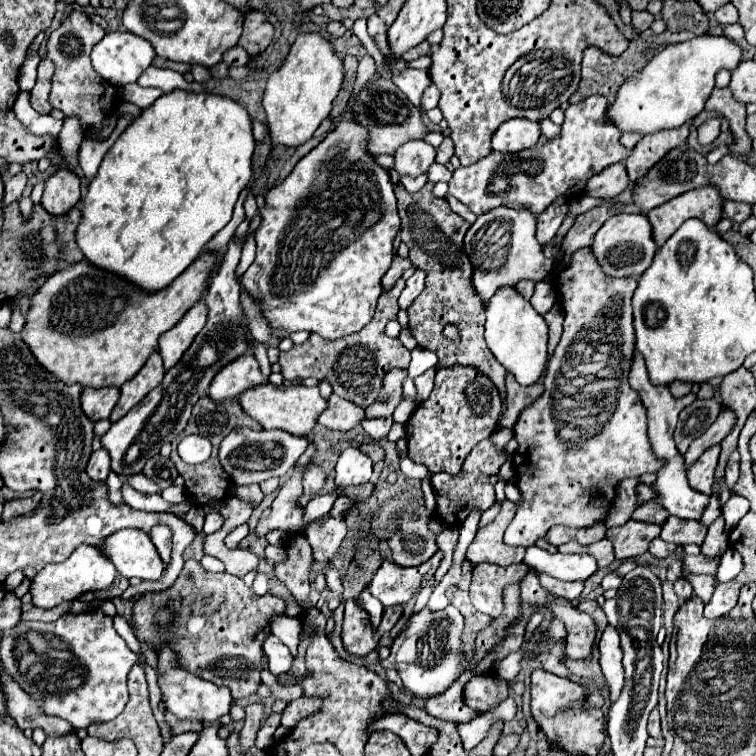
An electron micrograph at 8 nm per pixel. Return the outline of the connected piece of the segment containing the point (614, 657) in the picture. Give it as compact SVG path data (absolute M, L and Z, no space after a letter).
M607 626L601 634L599 640L599 650L601 650L601 670L607 678L609 690L611 690L611 698L609 698L609 706L615 702L615 698L619 698L619 692L623 690L623 680L625 680L625 670L623 670L623 650L621 650L621 642L619 642L619 632L611 626Z

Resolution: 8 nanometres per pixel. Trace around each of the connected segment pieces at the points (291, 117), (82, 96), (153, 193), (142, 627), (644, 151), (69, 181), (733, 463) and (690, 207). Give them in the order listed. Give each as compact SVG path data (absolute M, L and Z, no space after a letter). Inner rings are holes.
M299 32L285 62L269 76L263 94L263 108L267 112L271 140L283 146L301 146L307 142L319 124L329 116L341 84L343 60L337 56L333 42L323 38L319 32Z
M73 10L63 20L63 24L51 32L47 40L47 54L45 54L55 64L55 74L51 78L49 104L53 108L59 108L65 114L65 118L77 116L81 122L81 130L93 132L97 136L101 132L101 124L118 103L117 99L112 98L119 96L117 86L103 80L91 64L91 50L103 36L105 36L105 30L99 24L93 24L83 10ZM105 96L108 96L107 102Z
M173 90L171 94L163 94L159 96L149 108L145 108L117 138L117 142L109 148L109 152L105 154L97 176L93 178L89 190L83 196L83 206L81 206L81 222L77 226L75 232L75 240L79 244L79 248L85 254L85 260L89 260L91 264L111 270L115 274L125 276L127 280L133 280L139 288L147 290L147 292L157 292L165 286L169 286L203 250L203 246L231 220L233 214L233 206L241 194L241 190L249 184L253 170L251 170L251 160L253 160L253 152L255 152L255 138L253 138L253 122L251 122L251 114L247 112L247 108L243 104L239 104L237 100L229 98L229 96L219 96L219 94L197 94L197 92L187 92L187 90Z
M197 560L185 562L171 588L141 594L133 606L133 620L139 628L137 638L147 640L151 646L159 640L173 642L173 650L179 654L185 670L217 686L227 686L235 700L255 694L261 686L261 670L263 662L267 662L263 642L271 634L271 620L283 614L285 602L279 596L271 592L255 596L253 588L245 586L241 578L227 572L207 572ZM167 604L175 610L175 624L169 628L169 634L163 636L153 622L153 614Z
M683 124L679 128L653 132L651 136L645 136L633 150L631 156L625 160L627 174L631 182L639 180L657 160L661 160L671 148L683 144L689 136L689 126Z
M59 168L45 182L43 192L43 208L53 216L67 214L81 198L81 182L75 172L67 168Z
M735 450L735 452L729 456L727 470L725 470L725 484L727 484L729 490L735 486L737 478L739 478L739 452Z
M705 184L703 188L679 194L675 200L653 208L647 216L653 226L657 246L661 246L689 218L699 218L713 228L723 216L723 202L725 200L719 196L719 190Z

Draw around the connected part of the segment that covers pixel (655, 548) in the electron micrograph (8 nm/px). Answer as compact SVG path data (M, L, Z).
M657 537L651 542L649 551L657 558L666 558L674 552L674 548L676 548L676 545L669 545L662 541L660 537Z

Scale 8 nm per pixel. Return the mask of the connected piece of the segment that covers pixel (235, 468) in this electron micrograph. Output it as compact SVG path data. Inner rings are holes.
M237 428L231 434L225 436L225 440L219 446L219 462L223 470L231 476L237 484L259 484L273 476L283 476L287 470L291 470L299 456L307 448L307 438L291 436L283 430L249 430L249 428Z

